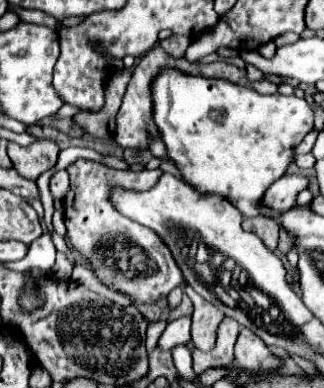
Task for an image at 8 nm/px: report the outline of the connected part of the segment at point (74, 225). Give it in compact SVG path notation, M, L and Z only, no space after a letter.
M77 159L67 167L67 171L71 175L71 187L63 199L67 237L93 275L111 291L123 293L139 303L157 303L179 287L183 283L183 275L167 245L163 245L151 229L123 217L109 201L109 189L113 185L145 191L157 183L163 171L117 171L89 159Z

